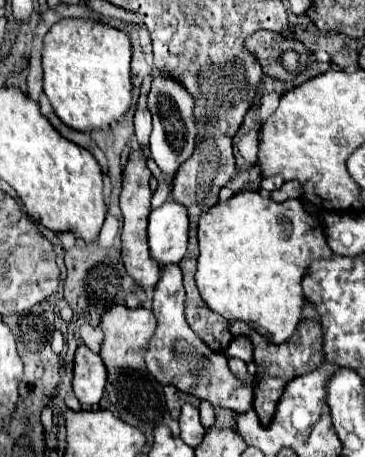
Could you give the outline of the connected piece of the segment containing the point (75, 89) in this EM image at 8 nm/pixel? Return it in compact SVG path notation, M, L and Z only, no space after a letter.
M62 19L44 37L44 93L54 113L76 131L108 129L122 121L132 105L130 39L124 31L90 19Z

